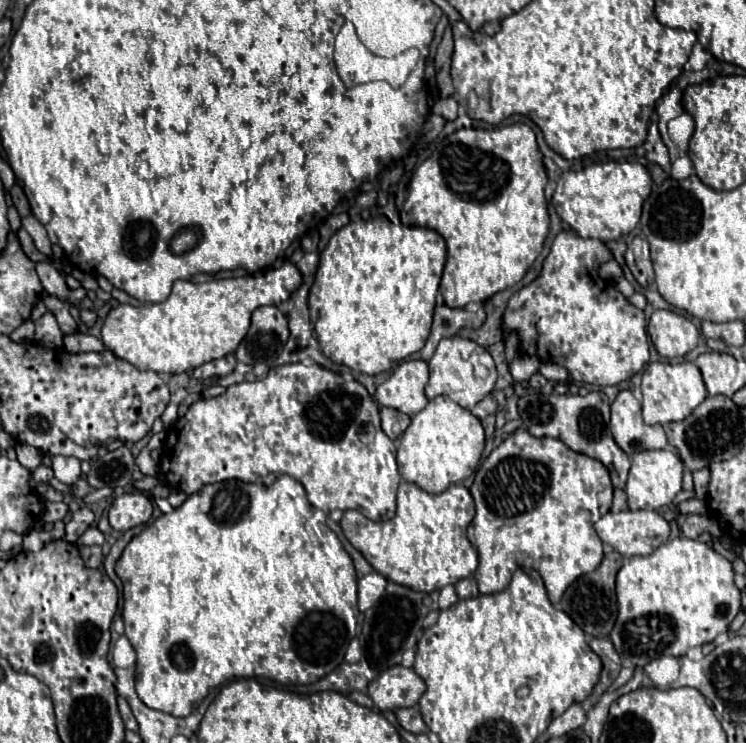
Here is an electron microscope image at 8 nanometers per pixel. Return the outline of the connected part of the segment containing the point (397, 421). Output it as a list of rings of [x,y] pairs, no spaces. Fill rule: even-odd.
[[[381,407],[381,427],[389,439],[401,437],[407,425],[409,425],[409,417],[405,413],[399,413],[397,409],[391,407]]]

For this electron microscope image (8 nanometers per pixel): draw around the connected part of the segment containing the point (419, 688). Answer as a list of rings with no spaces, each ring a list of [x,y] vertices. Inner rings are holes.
[[[393,665],[385,669],[377,679],[369,683],[369,697],[381,711],[413,707],[417,705],[423,691],[423,679],[413,669],[403,665]]]

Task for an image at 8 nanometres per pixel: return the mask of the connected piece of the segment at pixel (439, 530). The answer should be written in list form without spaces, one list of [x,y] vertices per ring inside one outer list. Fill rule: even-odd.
[[[401,481],[397,489],[397,513],[393,519],[375,522],[365,519],[361,511],[345,511],[339,523],[349,543],[369,561],[369,565],[377,573],[409,589],[431,593],[445,585],[455,585],[457,581],[469,577],[477,569],[477,551],[467,539],[467,525],[471,523],[473,517],[475,517],[475,505],[469,489],[465,489],[463,485],[451,485],[447,491],[431,495],[419,489],[415,483]]]

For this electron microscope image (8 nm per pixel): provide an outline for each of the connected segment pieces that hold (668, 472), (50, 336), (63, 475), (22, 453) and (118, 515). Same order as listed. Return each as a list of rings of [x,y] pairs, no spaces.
[[[667,449],[659,451],[641,451],[631,457],[631,469],[625,485],[627,503],[631,511],[637,509],[659,509],[669,505],[675,495],[681,491],[681,475],[683,475],[683,463],[681,459]]]
[[[47,311],[45,315],[41,315],[35,321],[35,339],[49,349],[59,349],[63,345],[63,333],[55,321],[55,315],[51,311]]]
[[[55,455],[51,467],[55,471],[55,477],[65,485],[73,485],[81,475],[81,467],[79,467],[79,459],[77,457]]]
[[[17,443],[15,445],[15,451],[17,451],[17,459],[23,467],[27,467],[29,471],[33,471],[35,467],[41,465],[41,451],[37,447],[31,447],[31,445],[25,445],[25,443]]]
[[[123,493],[111,501],[107,511],[109,525],[115,531],[127,531],[141,523],[147,523],[153,513],[151,501],[143,493]]]

